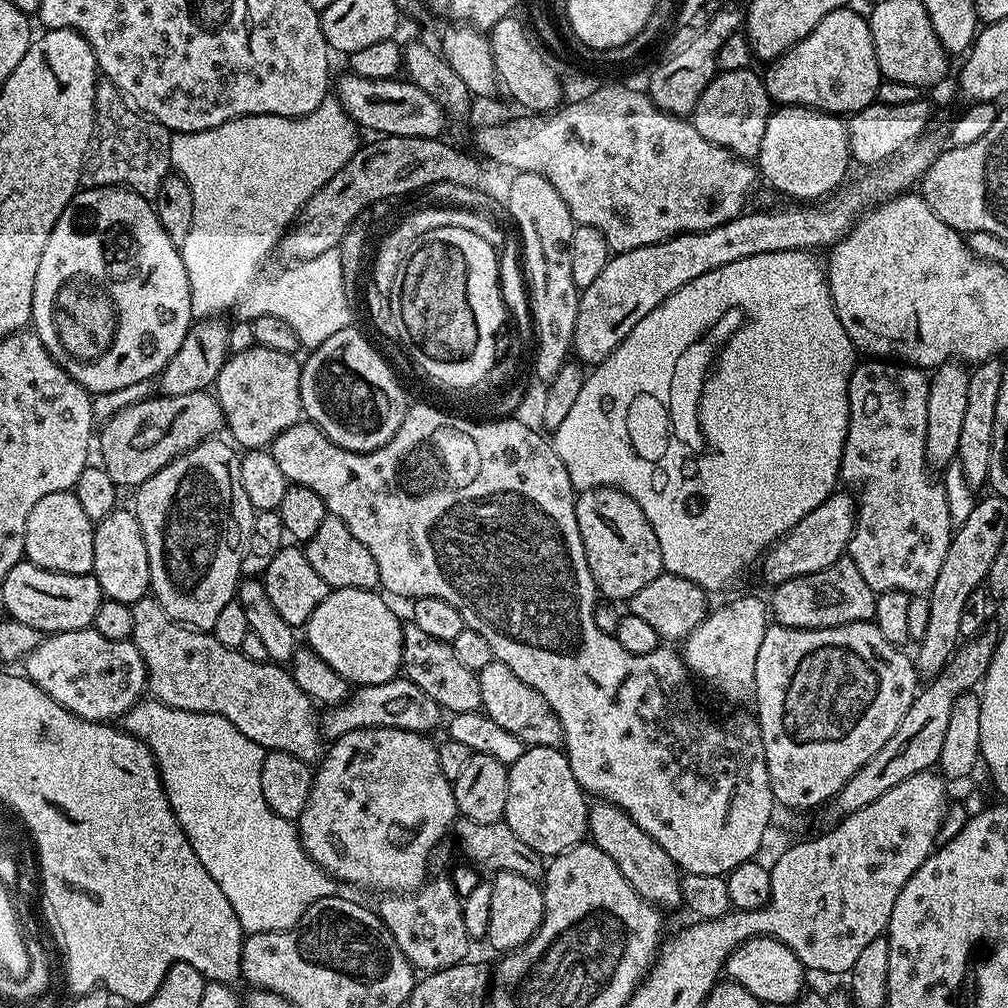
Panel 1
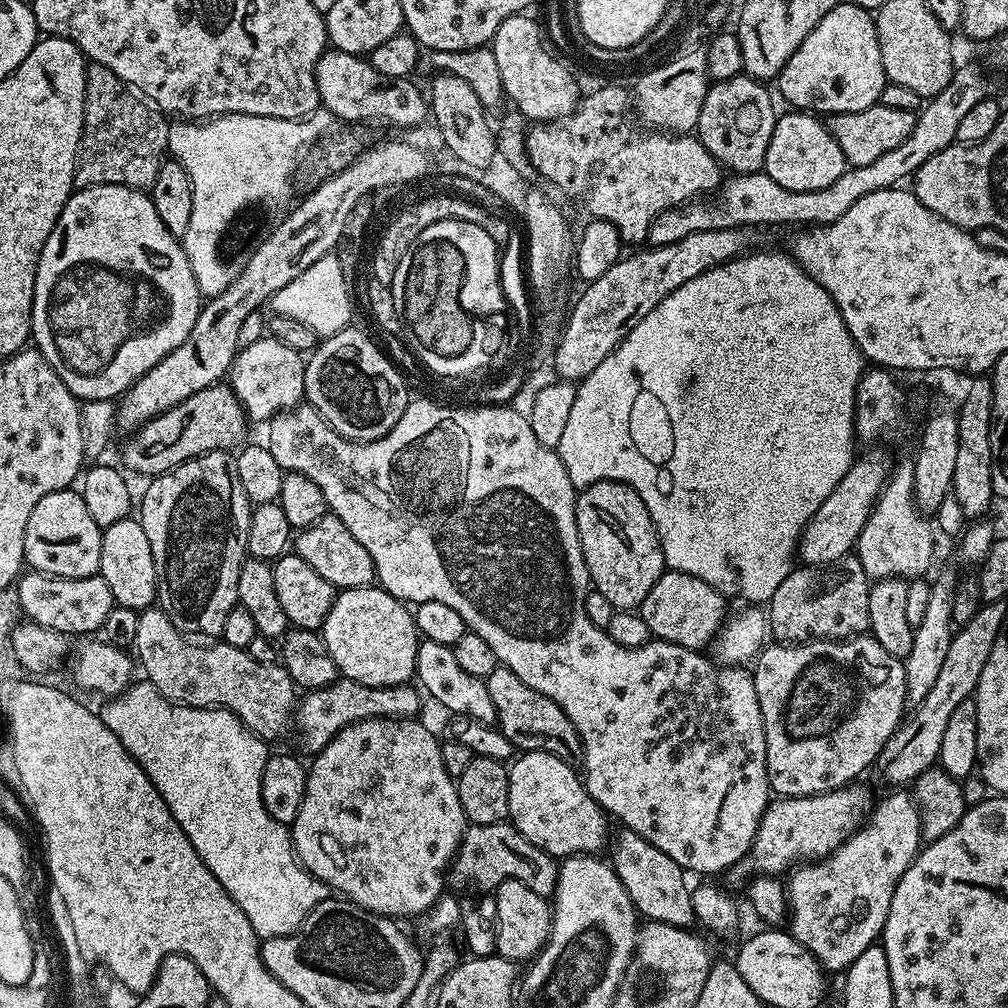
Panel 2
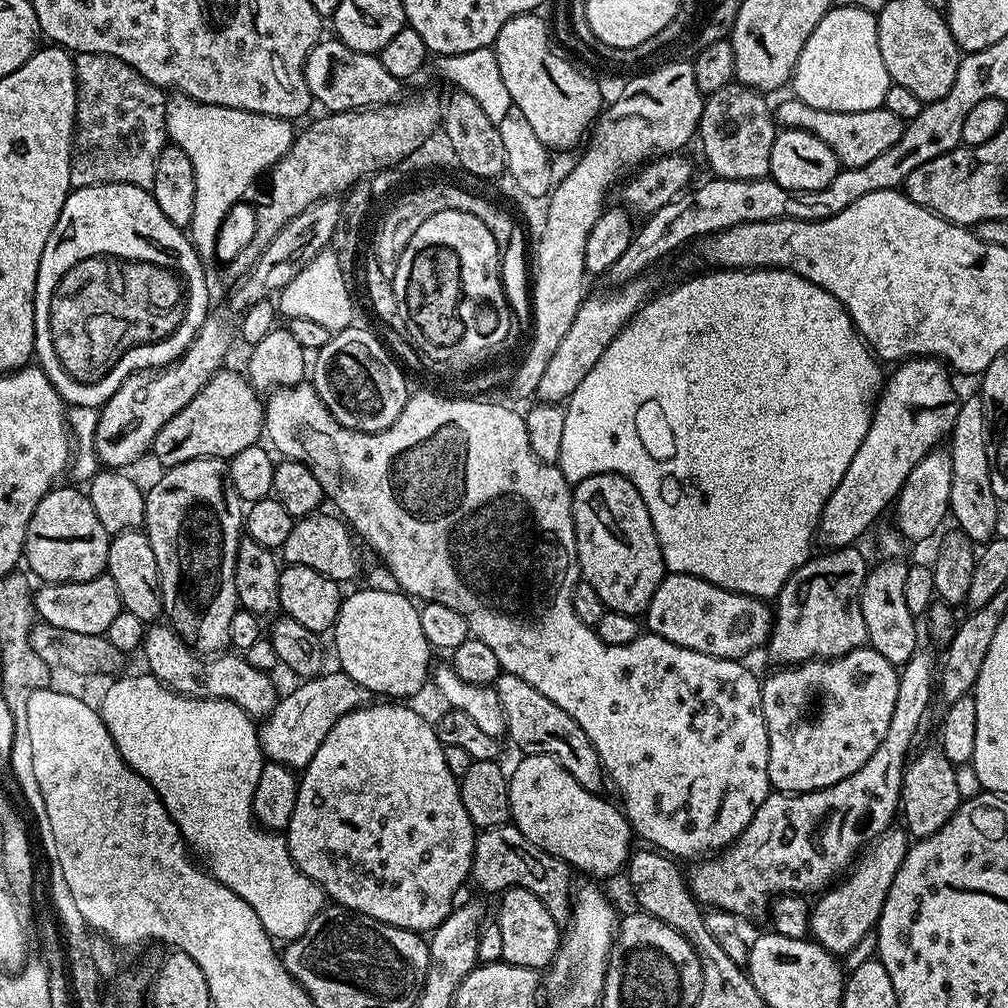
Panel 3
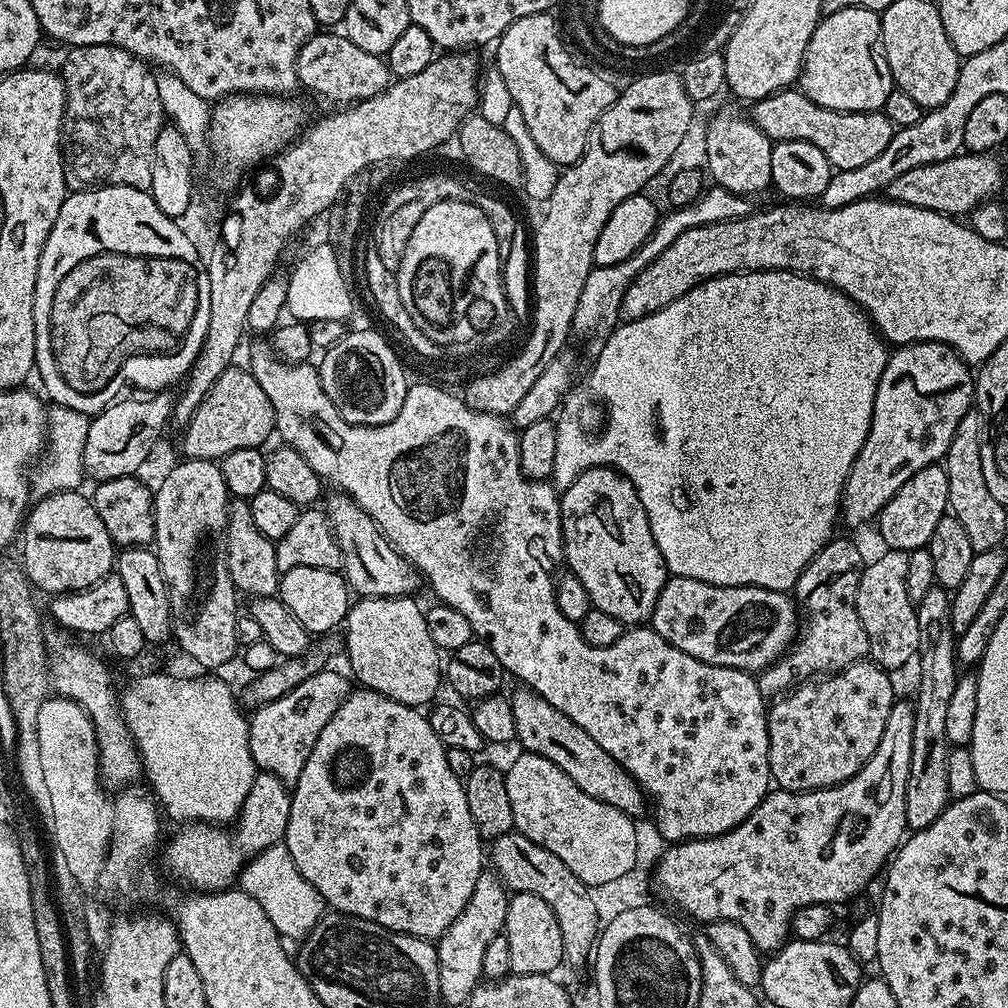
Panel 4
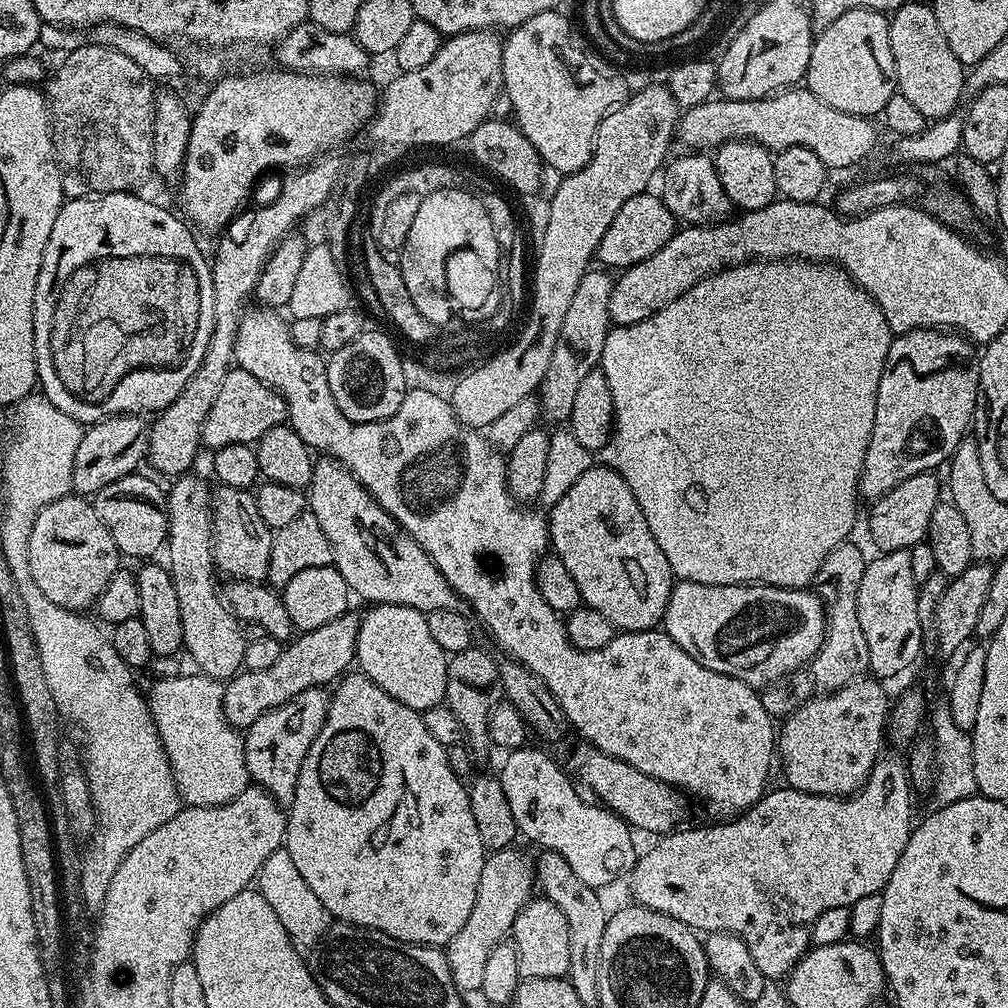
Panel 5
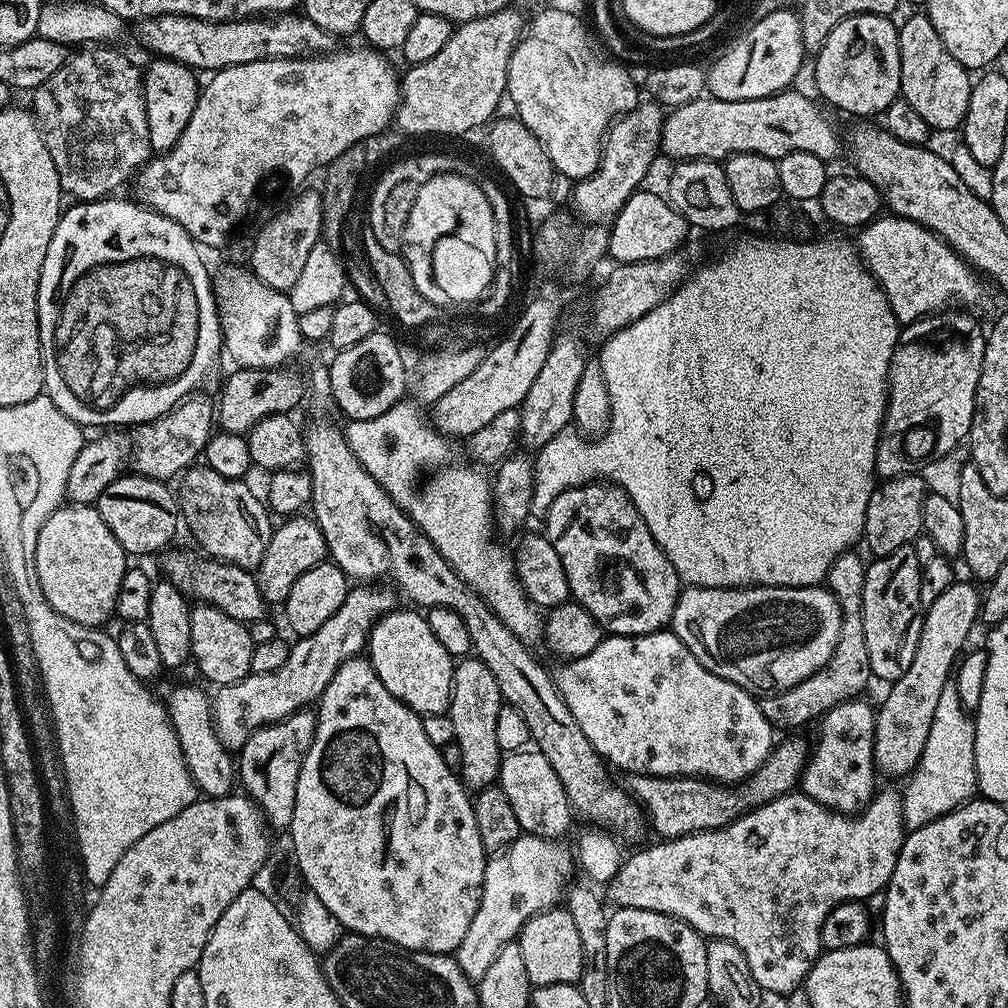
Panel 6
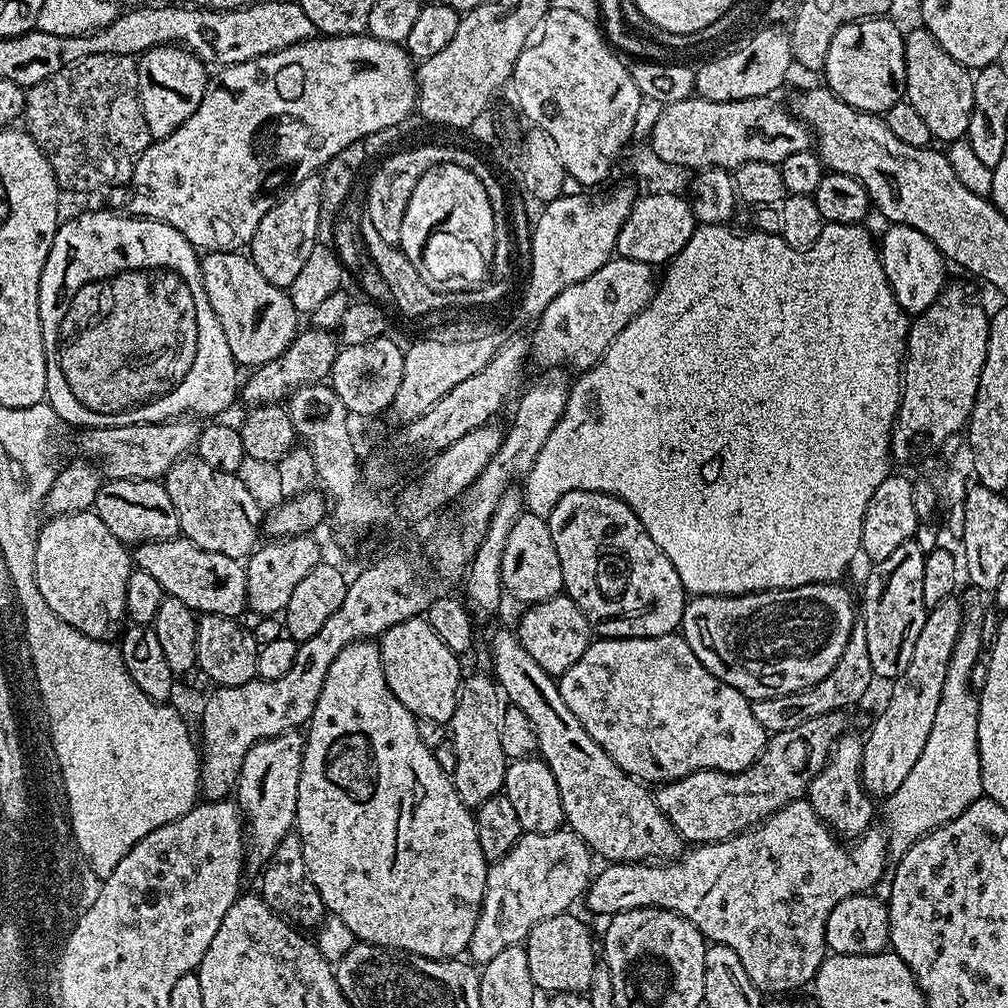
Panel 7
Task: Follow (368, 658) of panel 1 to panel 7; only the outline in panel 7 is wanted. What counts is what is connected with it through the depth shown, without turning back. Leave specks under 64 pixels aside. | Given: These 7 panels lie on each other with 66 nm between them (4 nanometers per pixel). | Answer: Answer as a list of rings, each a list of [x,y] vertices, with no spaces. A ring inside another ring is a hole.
[[[417,618],[398,622],[398,626],[390,626],[378,640],[380,657],[382,658],[382,670],[386,674],[386,682],[398,702],[406,706],[412,715],[422,719],[433,719],[443,725],[447,725],[452,719],[456,709],[456,695],[460,693],[462,671],[457,653],[452,652],[446,646],[442,646],[442,638],[434,634],[434,630],[428,624],[427,619]]]

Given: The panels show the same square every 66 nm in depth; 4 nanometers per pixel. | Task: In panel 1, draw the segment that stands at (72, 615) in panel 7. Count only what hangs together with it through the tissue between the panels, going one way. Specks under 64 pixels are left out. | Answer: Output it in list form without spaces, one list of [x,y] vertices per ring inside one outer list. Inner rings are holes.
[[[75,491],[46,494],[46,498],[39,500],[38,506],[30,510],[30,518],[26,522],[24,555],[31,564],[36,564],[51,572],[74,574],[75,576],[87,576],[91,573],[94,566],[94,521],[86,518],[86,510],[82,510]]]

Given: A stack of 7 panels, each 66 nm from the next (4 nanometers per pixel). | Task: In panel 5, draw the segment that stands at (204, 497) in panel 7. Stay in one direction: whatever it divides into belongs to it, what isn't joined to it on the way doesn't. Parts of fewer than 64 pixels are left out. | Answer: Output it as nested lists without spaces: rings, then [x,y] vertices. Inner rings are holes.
[[[217,487],[211,493],[212,509],[212,553],[216,559],[217,569],[224,572],[232,580],[268,579],[270,566],[270,546],[273,529],[262,522],[262,514],[258,514],[255,495],[243,488]]]

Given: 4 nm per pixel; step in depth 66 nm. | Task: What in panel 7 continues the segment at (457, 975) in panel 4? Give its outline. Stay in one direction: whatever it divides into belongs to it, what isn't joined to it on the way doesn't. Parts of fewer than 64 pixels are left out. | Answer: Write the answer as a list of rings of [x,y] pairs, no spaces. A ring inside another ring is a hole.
[[[571,830],[524,832],[519,842],[488,869],[484,905],[480,908],[467,955],[472,955],[477,965],[486,965],[494,954],[506,950],[506,946],[524,944],[528,932],[538,926],[538,922],[569,911],[571,904],[588,891],[594,875],[592,860],[592,849]]]

